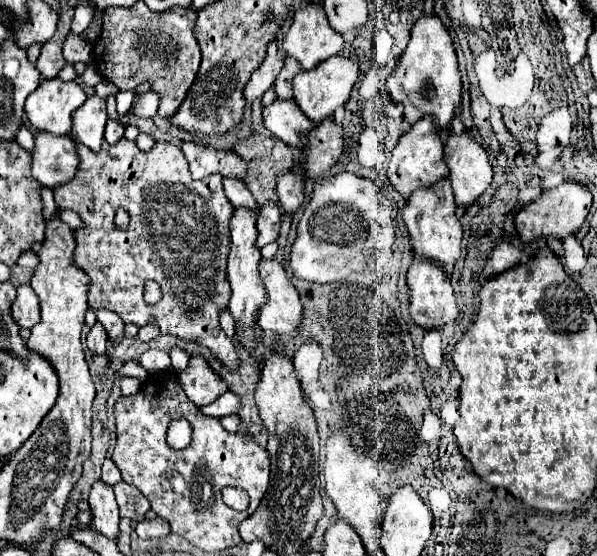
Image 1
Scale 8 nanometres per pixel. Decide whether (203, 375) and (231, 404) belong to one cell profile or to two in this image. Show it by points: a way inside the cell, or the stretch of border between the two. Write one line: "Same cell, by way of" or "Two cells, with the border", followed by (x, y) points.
Two cells, with the border (198, 407), (203, 407), (214, 403), (216, 399), (220, 398), (220, 395), (223, 395), (224, 393), (226, 393), (226, 391), (229, 390)

